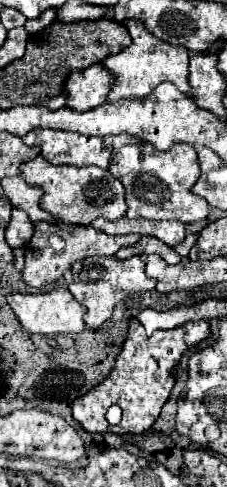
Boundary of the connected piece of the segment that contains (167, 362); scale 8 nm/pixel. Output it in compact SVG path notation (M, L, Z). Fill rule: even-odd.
M138 319L130 321L128 337L122 345L120 355L116 357L116 365L112 373L106 377L104 383L88 391L86 395L78 397L72 403L72 415L74 419L84 427L88 433L132 433L140 435L146 433L152 423L158 419L162 405L168 401L170 391L176 383L174 379L174 368L178 359L184 355L186 349L198 345L206 337L210 337L210 325L206 321L196 321L196 323L186 323L178 329L170 331L154 331L152 335L146 335L142 323ZM110 405L118 405L122 409L122 421L112 427L106 421L106 411Z

